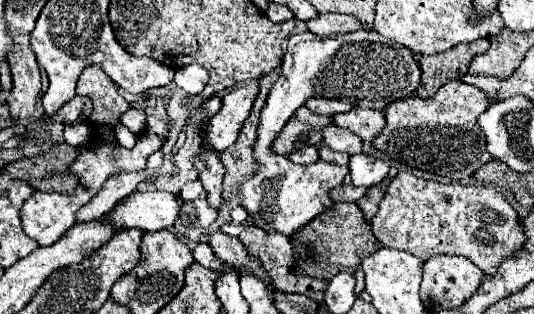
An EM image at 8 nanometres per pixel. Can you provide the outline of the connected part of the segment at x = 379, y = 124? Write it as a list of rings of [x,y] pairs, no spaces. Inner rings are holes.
[[[353,108],[345,114],[337,114],[333,116],[333,124],[347,128],[351,132],[355,132],[359,138],[371,142],[385,126],[385,116],[381,110],[373,110],[373,108]]]

